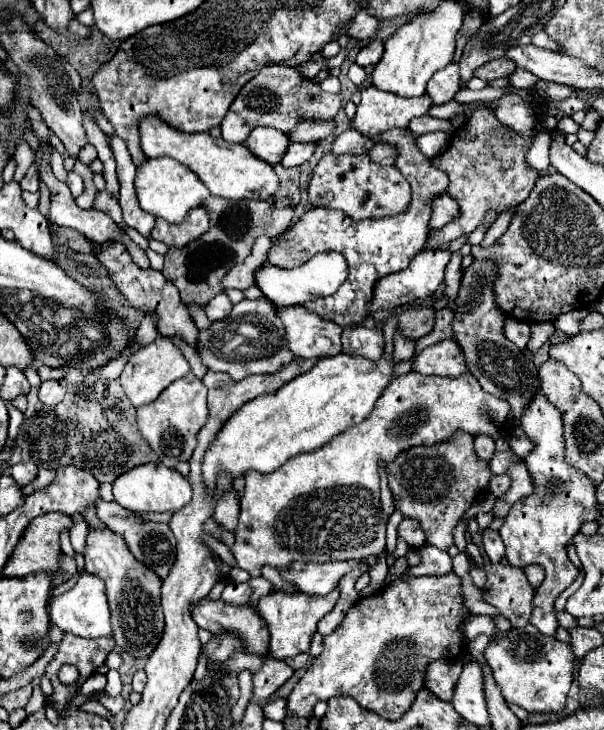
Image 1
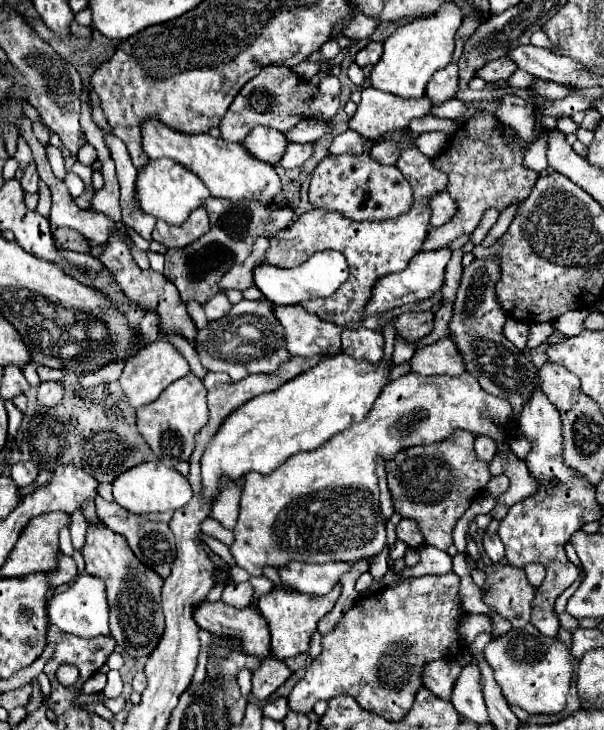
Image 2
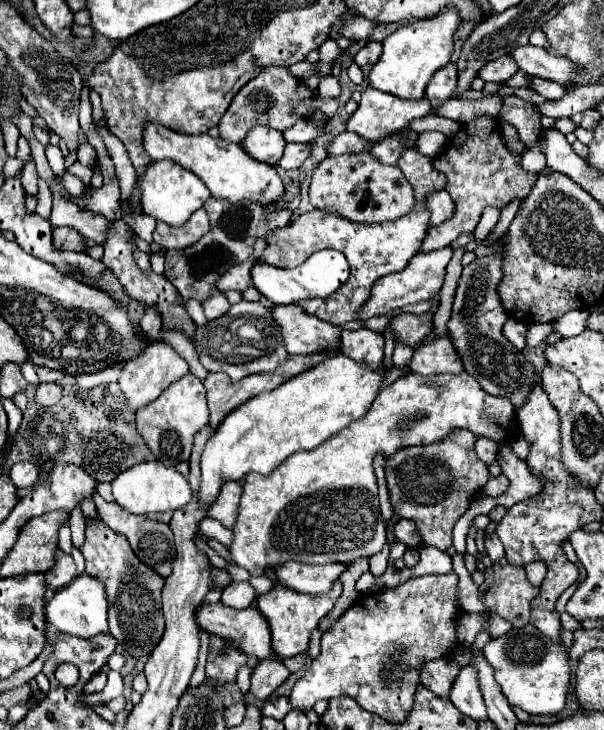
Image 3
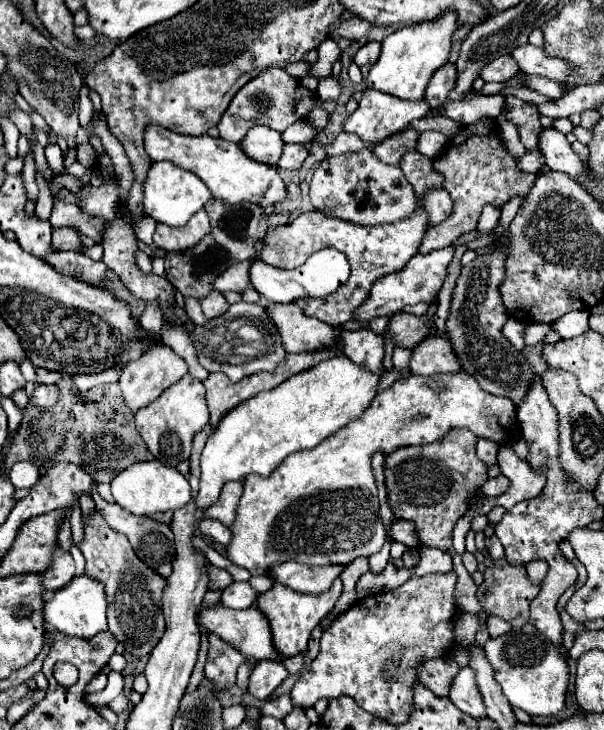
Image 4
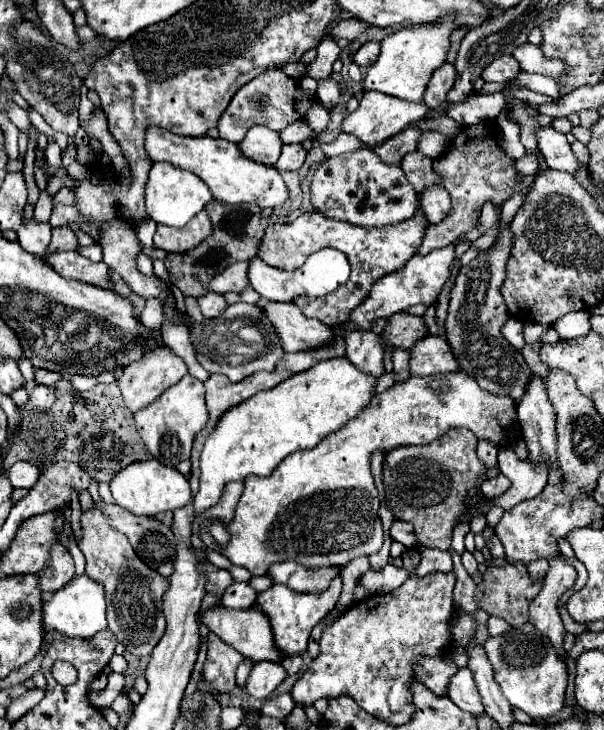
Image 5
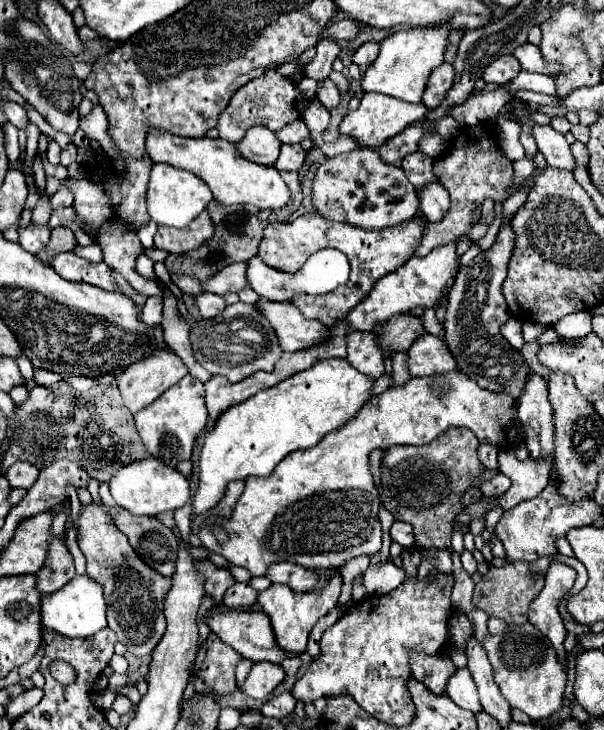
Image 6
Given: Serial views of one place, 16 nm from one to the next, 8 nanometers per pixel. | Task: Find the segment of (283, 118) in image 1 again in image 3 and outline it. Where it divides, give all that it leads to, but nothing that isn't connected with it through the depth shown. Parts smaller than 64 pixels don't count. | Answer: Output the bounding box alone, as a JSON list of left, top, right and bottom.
[220,66,338,142]

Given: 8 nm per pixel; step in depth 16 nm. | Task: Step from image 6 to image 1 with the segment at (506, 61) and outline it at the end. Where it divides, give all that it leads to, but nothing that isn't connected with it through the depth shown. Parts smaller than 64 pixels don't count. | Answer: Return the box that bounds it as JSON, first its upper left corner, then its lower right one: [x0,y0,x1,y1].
[474,58,516,82]

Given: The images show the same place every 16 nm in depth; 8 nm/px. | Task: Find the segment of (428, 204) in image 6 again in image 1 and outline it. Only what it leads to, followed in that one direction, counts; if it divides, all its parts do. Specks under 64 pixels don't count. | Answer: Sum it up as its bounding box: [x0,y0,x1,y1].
[430,194,460,230]

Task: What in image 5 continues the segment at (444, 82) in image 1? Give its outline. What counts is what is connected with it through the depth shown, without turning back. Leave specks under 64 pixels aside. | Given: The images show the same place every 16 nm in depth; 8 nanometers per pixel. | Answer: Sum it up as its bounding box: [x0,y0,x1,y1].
[424,64,456,108]

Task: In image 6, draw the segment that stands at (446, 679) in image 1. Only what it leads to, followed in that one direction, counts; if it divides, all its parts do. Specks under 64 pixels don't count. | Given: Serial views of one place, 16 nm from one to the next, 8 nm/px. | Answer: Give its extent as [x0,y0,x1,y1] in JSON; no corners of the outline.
[412,656,456,694]

